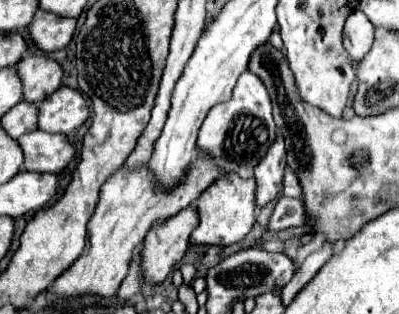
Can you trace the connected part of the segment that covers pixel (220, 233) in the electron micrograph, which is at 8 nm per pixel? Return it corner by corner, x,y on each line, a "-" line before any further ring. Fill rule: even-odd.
226,174
214,180
212,186
206,188
196,200
200,224
192,232
190,242
194,246
230,246
234,242
240,242
256,222
254,198
256,198
254,178
240,178
238,174

